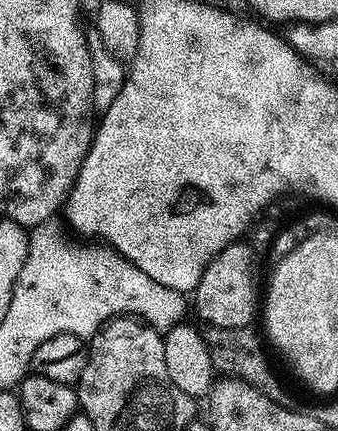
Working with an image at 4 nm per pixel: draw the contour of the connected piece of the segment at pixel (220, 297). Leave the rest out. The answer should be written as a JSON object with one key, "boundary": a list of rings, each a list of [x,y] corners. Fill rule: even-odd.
{"boundary":[[[240,241],[223,250],[194,289],[193,311],[211,327],[250,327],[255,323],[255,310],[261,307],[261,287],[255,284],[255,255],[245,244]]]}

